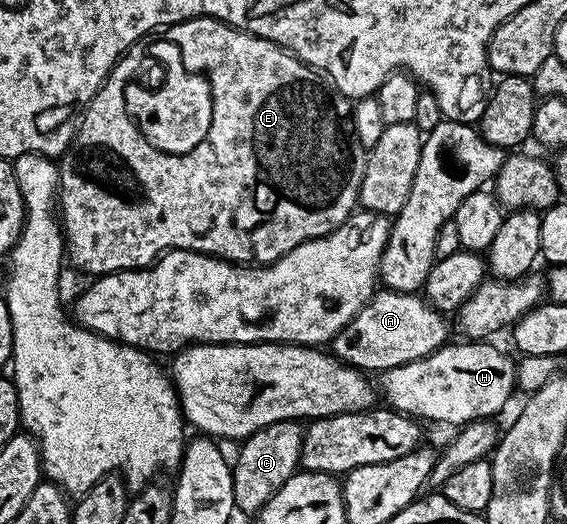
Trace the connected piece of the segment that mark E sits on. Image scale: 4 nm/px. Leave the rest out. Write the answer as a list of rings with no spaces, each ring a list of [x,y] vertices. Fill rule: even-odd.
[[[197,16],[195,20],[180,22],[184,30],[184,48],[178,42],[178,54],[182,56],[182,62],[200,77],[200,70],[204,70],[204,116],[205,120],[196,142],[196,152],[156,152],[146,146],[146,142],[140,138],[140,134],[134,130],[134,126],[128,122],[124,106],[122,106],[122,84],[124,80],[143,79],[148,72],[148,61],[146,59],[146,45],[139,42],[130,47],[125,57],[115,64],[108,78],[102,84],[102,89],[85,105],[81,113],[82,125],[78,133],[73,133],[70,146],[62,153],[58,164],[58,191],[56,193],[56,204],[60,209],[60,227],[64,233],[64,252],[70,260],[82,272],[94,272],[95,277],[104,276],[108,272],[127,272],[133,268],[148,268],[164,252],[170,252],[174,248],[188,250],[189,252],[203,252],[206,256],[216,256],[220,260],[228,260],[232,264],[245,264],[247,266],[271,264],[280,259],[288,250],[300,246],[302,242],[314,240],[317,236],[327,236],[332,230],[339,228],[344,221],[355,211],[359,203],[361,179],[364,178],[366,166],[367,149],[362,148],[357,138],[352,115],[352,102],[336,85],[330,83],[329,79],[317,68],[293,56],[291,52],[265,40],[259,36],[253,36],[250,32],[240,32],[223,20],[214,20],[211,16]],[[250,172],[258,172],[254,176],[254,184],[258,188],[270,188],[274,180],[286,193],[282,200],[286,204],[299,204],[302,208],[294,208],[283,216],[262,216],[259,220],[246,220],[238,228],[238,207],[242,204],[242,188],[250,184]]]

